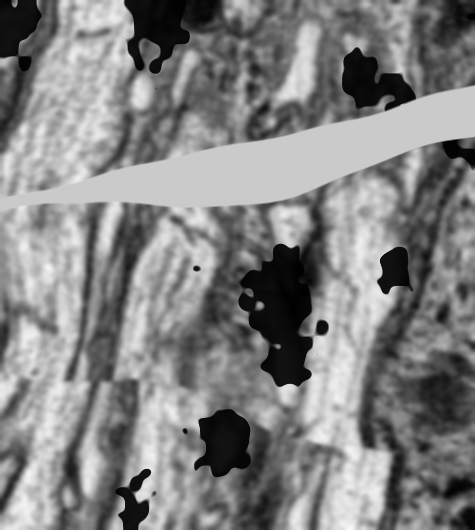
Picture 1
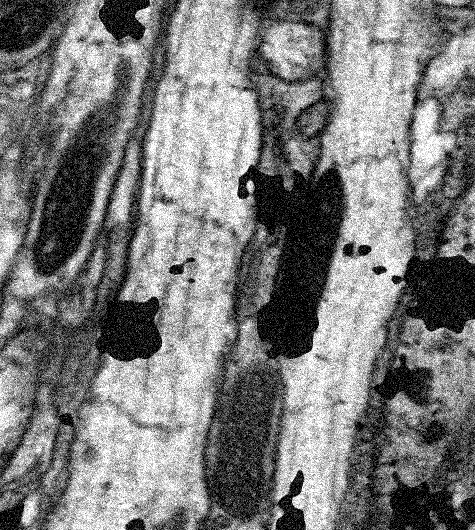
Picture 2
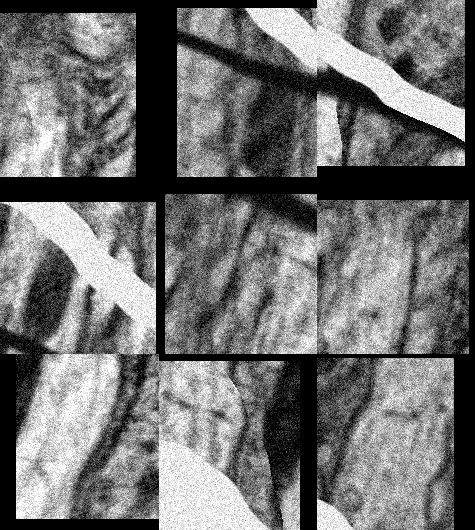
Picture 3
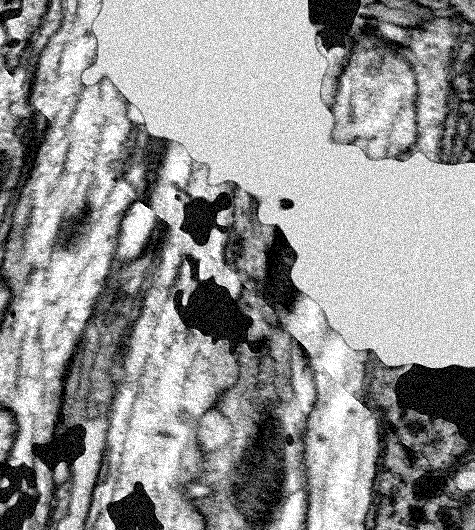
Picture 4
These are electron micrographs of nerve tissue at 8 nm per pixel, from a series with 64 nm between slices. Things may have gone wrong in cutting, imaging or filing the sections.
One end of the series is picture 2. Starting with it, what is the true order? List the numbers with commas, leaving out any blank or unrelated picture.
2, 3, 4, 1

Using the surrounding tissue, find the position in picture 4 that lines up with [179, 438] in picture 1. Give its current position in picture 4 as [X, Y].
[170, 411]

